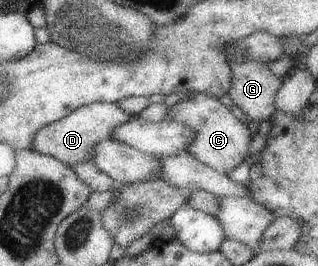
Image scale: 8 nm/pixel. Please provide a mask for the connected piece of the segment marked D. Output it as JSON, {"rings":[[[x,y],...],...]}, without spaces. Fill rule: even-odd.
{"rings":[[[114,102],[87,104],[78,107],[63,119],[42,127],[34,135],[31,150],[35,150],[40,154],[47,154],[66,166],[74,167],[77,164],[88,162],[93,157],[93,148],[102,141],[111,140],[111,132],[118,125],[131,121],[133,117],[138,118],[139,115],[130,116]]]}

